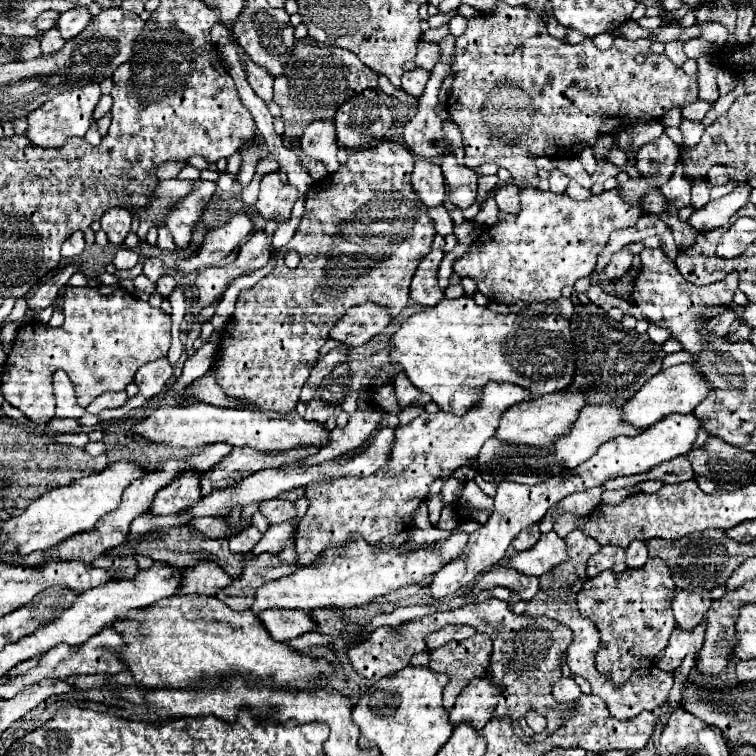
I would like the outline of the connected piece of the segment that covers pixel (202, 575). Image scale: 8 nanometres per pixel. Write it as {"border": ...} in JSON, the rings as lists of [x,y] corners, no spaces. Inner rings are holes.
{"border":[[[202,562],[196,568],[184,570],[182,572],[184,584],[180,584],[180,594],[206,594],[206,596],[216,596],[220,588],[226,588],[232,578],[226,574],[224,568],[220,568],[214,562]]]}

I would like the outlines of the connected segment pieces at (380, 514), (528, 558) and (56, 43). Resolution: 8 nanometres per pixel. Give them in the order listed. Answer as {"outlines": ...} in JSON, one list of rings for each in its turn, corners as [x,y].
{"outlines":[[[[492,382],[482,390],[480,406],[468,410],[464,416],[454,416],[452,412],[442,410],[438,414],[424,412],[410,424],[398,426],[388,464],[372,476],[326,480],[324,484],[306,486],[310,508],[296,530],[298,564],[312,564],[328,550],[328,546],[338,548],[348,540],[356,540],[356,536],[368,540],[368,544],[376,544],[388,534],[412,528],[412,514],[425,500],[432,482],[436,478],[448,480],[454,470],[468,466],[468,460],[474,460],[482,444],[494,436],[500,416],[512,404],[528,398],[530,392],[520,386]]],[[[548,532],[540,536],[534,548],[524,552],[512,552],[512,556],[508,556],[506,560],[508,562],[506,566],[526,576],[542,576],[544,572],[550,572],[556,564],[560,564],[566,558],[568,552],[564,540],[556,532]]],[[[50,28],[48,32],[42,32],[44,36],[40,36],[40,46],[42,46],[42,54],[52,54],[52,52],[58,52],[62,46],[64,46],[64,38],[60,36],[58,28]]]]}

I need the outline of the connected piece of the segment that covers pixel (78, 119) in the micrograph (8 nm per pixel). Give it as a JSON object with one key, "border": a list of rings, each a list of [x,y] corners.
{"border":[[[86,84],[84,88],[64,92],[60,96],[56,96],[54,100],[46,102],[44,106],[40,106],[38,110],[34,110],[28,116],[28,130],[26,136],[42,148],[58,148],[66,142],[66,138],[70,136],[84,136],[90,128],[92,122],[92,112],[96,108],[100,100],[100,86],[98,84]]]}

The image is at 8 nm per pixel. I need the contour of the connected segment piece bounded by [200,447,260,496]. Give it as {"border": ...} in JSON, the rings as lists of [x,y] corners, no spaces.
{"border":[[[234,448],[234,452],[228,458],[224,458],[220,464],[216,464],[200,478],[200,494],[208,496],[208,492],[230,488],[232,484],[252,474],[256,456],[260,456],[260,452],[252,448]]]}

